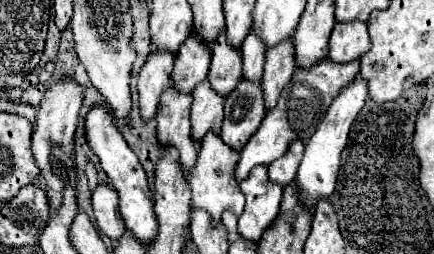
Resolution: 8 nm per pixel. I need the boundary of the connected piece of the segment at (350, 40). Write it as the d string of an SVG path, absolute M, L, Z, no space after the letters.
M338 22L332 30L330 38L330 54L328 58L338 64L352 62L370 50L370 38L364 22Z

